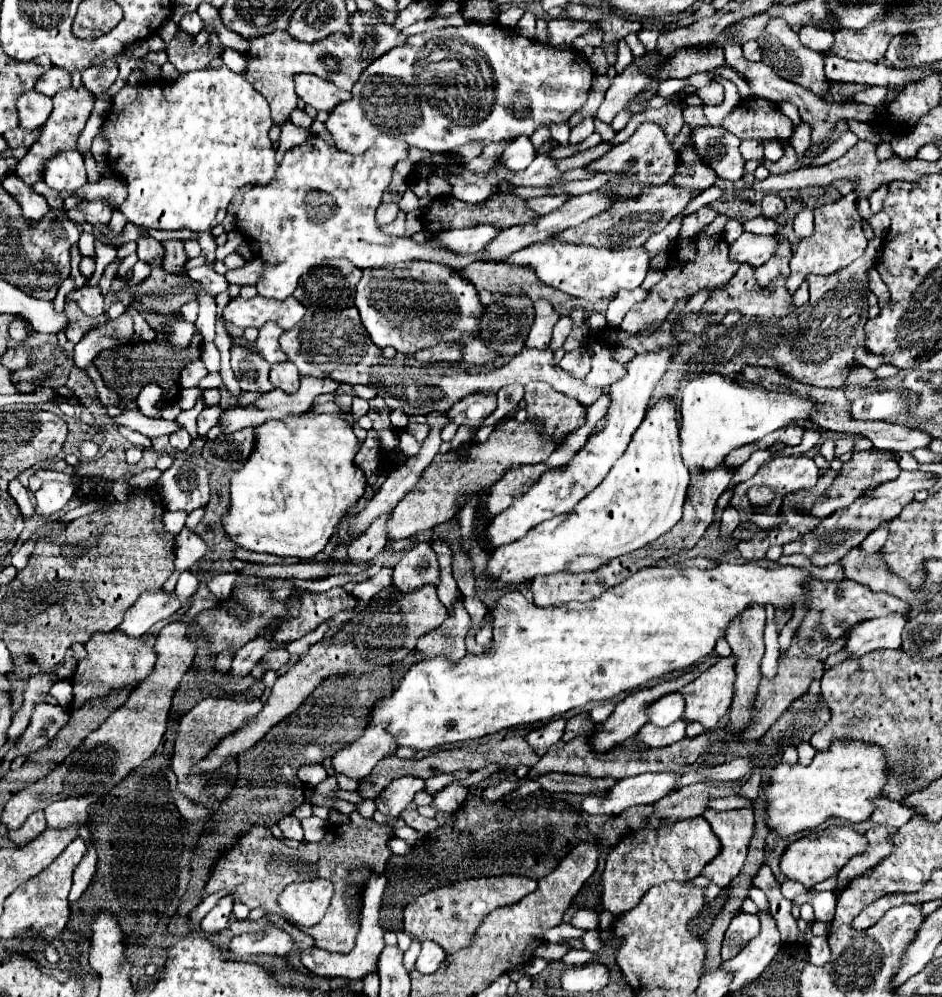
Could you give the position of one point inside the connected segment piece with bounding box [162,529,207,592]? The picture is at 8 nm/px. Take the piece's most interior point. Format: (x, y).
(190, 548)

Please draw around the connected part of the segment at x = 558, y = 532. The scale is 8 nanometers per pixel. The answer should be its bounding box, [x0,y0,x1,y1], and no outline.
[483,399,689,589]

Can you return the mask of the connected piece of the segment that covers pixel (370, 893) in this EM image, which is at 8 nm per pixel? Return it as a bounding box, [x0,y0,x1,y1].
[301,873,387,979]

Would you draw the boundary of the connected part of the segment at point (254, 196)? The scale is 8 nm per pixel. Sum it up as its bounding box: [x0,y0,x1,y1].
[237,135,485,299]

